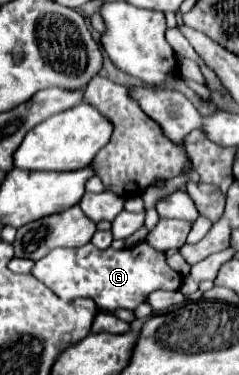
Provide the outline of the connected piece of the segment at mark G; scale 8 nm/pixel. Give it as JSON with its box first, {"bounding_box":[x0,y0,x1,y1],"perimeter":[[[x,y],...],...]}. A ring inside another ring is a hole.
{"bounding_box":[32,241,182,311],"perimeter":[[[146,241],[124,249],[98,249],[92,243],[78,249],[54,249],[36,261],[32,275],[50,287],[60,299],[72,301],[76,297],[90,297],[102,311],[116,311],[120,307],[136,309],[152,291],[176,291],[182,285],[182,275],[168,267],[166,255],[150,247]]]}

